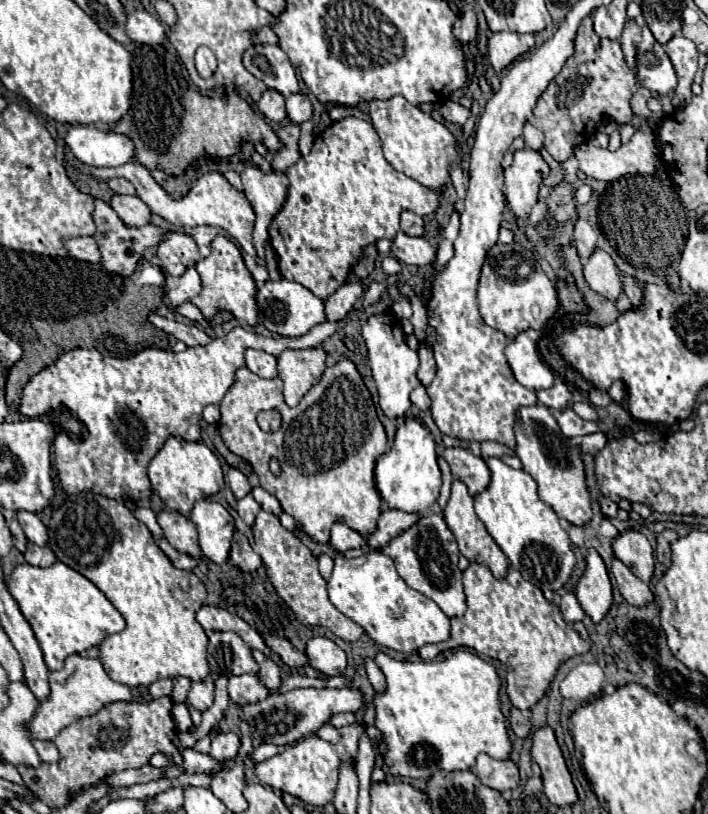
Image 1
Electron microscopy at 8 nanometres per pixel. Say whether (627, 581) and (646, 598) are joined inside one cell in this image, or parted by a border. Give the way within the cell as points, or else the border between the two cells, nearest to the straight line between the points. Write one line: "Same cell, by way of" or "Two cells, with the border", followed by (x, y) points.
Same cell, by way of (635, 592)

